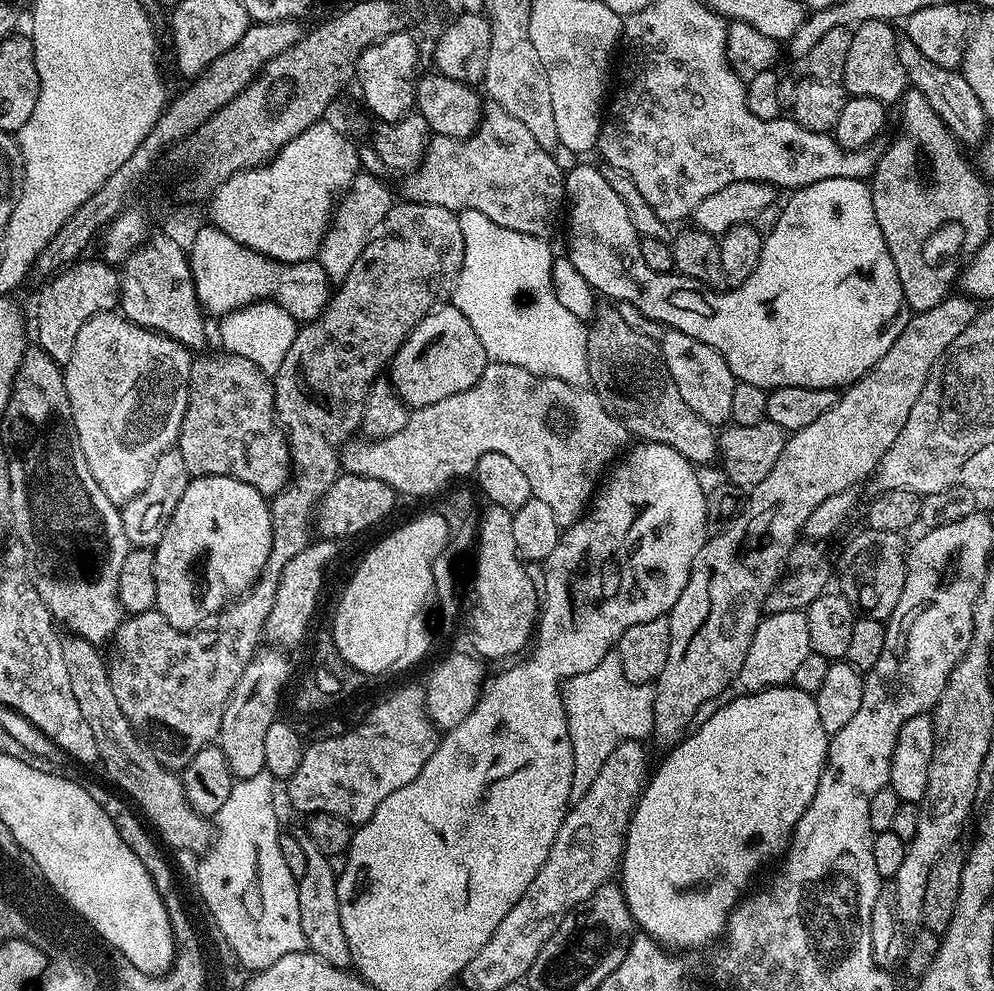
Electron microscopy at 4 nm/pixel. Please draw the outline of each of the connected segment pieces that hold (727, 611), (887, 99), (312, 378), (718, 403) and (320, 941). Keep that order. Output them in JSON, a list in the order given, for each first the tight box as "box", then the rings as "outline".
[{"box":[651,294,978,746],"outline":[[[949,294],[938,306],[909,315],[902,334],[894,338],[894,346],[882,354],[880,361],[861,380],[843,389],[826,414],[785,439],[782,454],[778,454],[778,462],[774,462],[774,470],[770,470],[770,474],[766,474],[766,478],[762,478],[762,482],[758,482],[747,493],[746,503],[736,519],[721,527],[724,529],[713,540],[712,537],[705,539],[692,563],[690,578],[682,594],[678,594],[678,602],[674,602],[671,612],[667,613],[670,622],[670,658],[666,658],[666,666],[654,682],[656,697],[651,701],[656,711],[652,731],[658,743],[667,746],[679,744],[686,732],[684,727],[693,723],[698,708],[731,684],[737,683],[742,662],[746,662],[746,650],[762,619],[766,598],[780,579],[792,547],[801,539],[806,518],[810,518],[813,510],[822,506],[826,498],[842,494],[842,490],[847,488],[856,488],[859,480],[867,476],[869,479],[875,473],[882,454],[894,446],[894,438],[898,438],[902,426],[906,426],[906,418],[910,418],[910,410],[914,410],[914,402],[918,402],[918,394],[922,394],[922,386],[926,386],[926,378],[932,368],[954,342],[954,338],[958,338],[958,334],[962,334],[962,330],[974,322],[977,311],[978,304],[973,297]]]},{"box":[842,20,908,106],"outline":[[[861,20],[852,28],[842,81],[849,97],[874,98],[885,106],[892,106],[908,91],[906,70],[902,70],[902,61],[898,59],[898,32],[892,28],[895,27],[886,20]]]},{"box":[114,203,464,769],"outline":[[[393,203],[391,210],[386,214],[382,230],[373,235],[362,250],[362,254],[358,256],[358,262],[350,266],[350,274],[346,274],[346,278],[339,281],[332,299],[324,308],[324,313],[317,320],[307,321],[297,331],[294,342],[290,342],[290,350],[286,350],[286,358],[282,358],[282,366],[278,366],[278,370],[271,377],[276,418],[284,430],[284,435],[288,437],[292,479],[270,500],[272,549],[266,558],[266,566],[259,580],[255,580],[247,592],[233,599],[215,617],[216,629],[213,632],[204,632],[208,630],[183,632],[170,626],[170,622],[166,622],[163,614],[155,610],[129,615],[121,623],[114,638],[122,638],[124,648],[130,652],[134,664],[164,664],[154,668],[180,670],[180,682],[176,686],[178,690],[172,690],[174,686],[166,678],[166,674],[162,684],[158,682],[150,686],[130,684],[134,694],[130,704],[134,704],[132,708],[136,718],[132,727],[140,733],[156,753],[156,757],[168,768],[184,769],[190,758],[198,754],[198,750],[202,750],[219,737],[226,702],[230,694],[234,694],[234,686],[238,686],[242,670],[246,670],[248,661],[261,647],[264,623],[266,618],[270,618],[270,609],[274,607],[274,594],[278,594],[278,582],[282,578],[282,570],[286,570],[290,558],[295,558],[310,543],[317,507],[327,491],[334,486],[335,480],[341,476],[342,452],[338,446],[343,445],[346,438],[353,435],[352,431],[355,433],[359,429],[360,420],[364,417],[364,403],[369,388],[383,373],[380,371],[383,368],[385,371],[389,367],[393,354],[403,346],[414,326],[418,326],[422,318],[426,318],[451,297],[460,277],[463,261],[464,239],[457,213],[446,210],[446,206]]]},{"box":[658,330,738,425],"outline":[[[671,330],[665,331],[658,343],[666,370],[674,380],[674,385],[678,386],[678,391],[687,406],[690,406],[698,417],[708,424],[727,425],[732,419],[730,405],[733,401],[734,386],[738,381],[730,366],[726,366],[722,354],[706,346],[706,342],[698,342],[698,338],[690,338],[690,334]]]},{"box":[298,839,352,968],"outline":[[[302,839],[302,850],[306,853],[306,874],[298,877],[298,914],[302,917],[307,951],[318,954],[318,958],[334,966],[348,968],[352,964],[352,955],[346,942],[346,930],[342,930],[342,914],[338,910],[338,875],[330,870],[329,856],[318,850],[314,842]]]}]

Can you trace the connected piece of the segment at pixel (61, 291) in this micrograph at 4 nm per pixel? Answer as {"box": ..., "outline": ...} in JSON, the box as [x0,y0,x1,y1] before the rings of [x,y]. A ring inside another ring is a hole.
{"box":[36,259,120,365],"outline":[[[81,259],[75,264],[68,265],[67,268],[56,273],[47,281],[48,284],[40,292],[36,304],[36,336],[38,339],[38,347],[46,354],[50,354],[50,358],[55,364],[65,365],[70,362],[70,354],[74,350],[74,338],[78,338],[78,330],[82,330],[82,326],[86,326],[86,322],[90,318],[94,318],[103,312],[113,311],[120,302],[120,274],[119,271],[113,270],[109,265],[101,262],[99,259],[88,260]]]}

